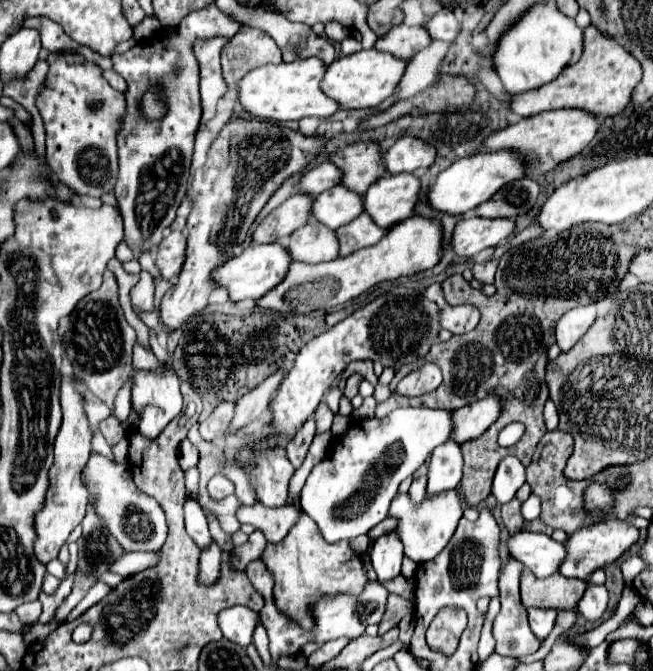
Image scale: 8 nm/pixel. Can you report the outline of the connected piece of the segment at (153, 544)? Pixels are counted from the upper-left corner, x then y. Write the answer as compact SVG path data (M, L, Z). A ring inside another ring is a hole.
M95 453L83 471L83 479L91 491L97 513L105 519L111 535L123 545L125 551L159 551L163 547L167 539L165 513L153 497L135 487L129 465L113 463Z

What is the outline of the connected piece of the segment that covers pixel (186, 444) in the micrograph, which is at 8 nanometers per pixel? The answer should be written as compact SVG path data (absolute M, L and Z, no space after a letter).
M183 439L181 441L181 457L179 457L179 463L181 463L181 469L189 469L189 467L195 467L199 461L199 451L197 447L189 441L189 439Z

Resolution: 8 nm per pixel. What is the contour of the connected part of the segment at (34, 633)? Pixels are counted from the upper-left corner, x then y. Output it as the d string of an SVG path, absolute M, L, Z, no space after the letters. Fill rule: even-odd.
M54 621L48 624L36 623L32 626L30 631L24 635L23 639L27 645L34 642L44 641L45 638L57 629L63 622L64 621Z

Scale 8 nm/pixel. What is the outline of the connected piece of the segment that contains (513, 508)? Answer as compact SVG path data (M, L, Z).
M511 499L511 503L505 503L503 509L501 509L501 517L503 517L503 523L509 529L509 533L515 533L515 531L523 529L525 519L521 515L521 503L519 503L519 499Z

